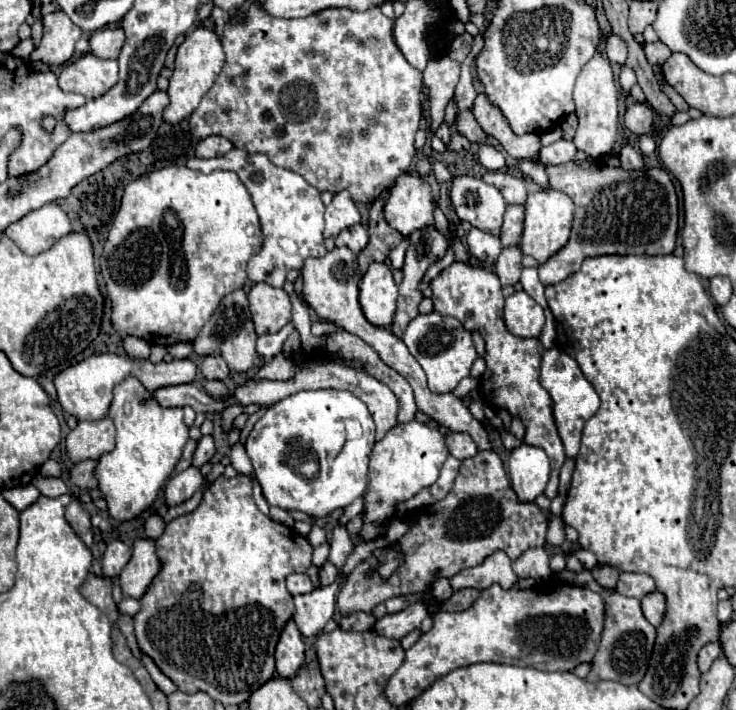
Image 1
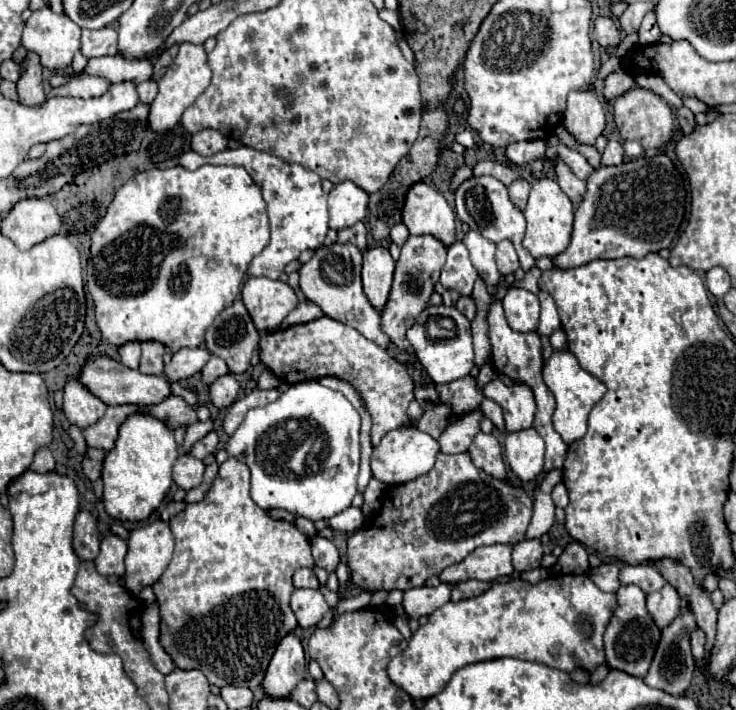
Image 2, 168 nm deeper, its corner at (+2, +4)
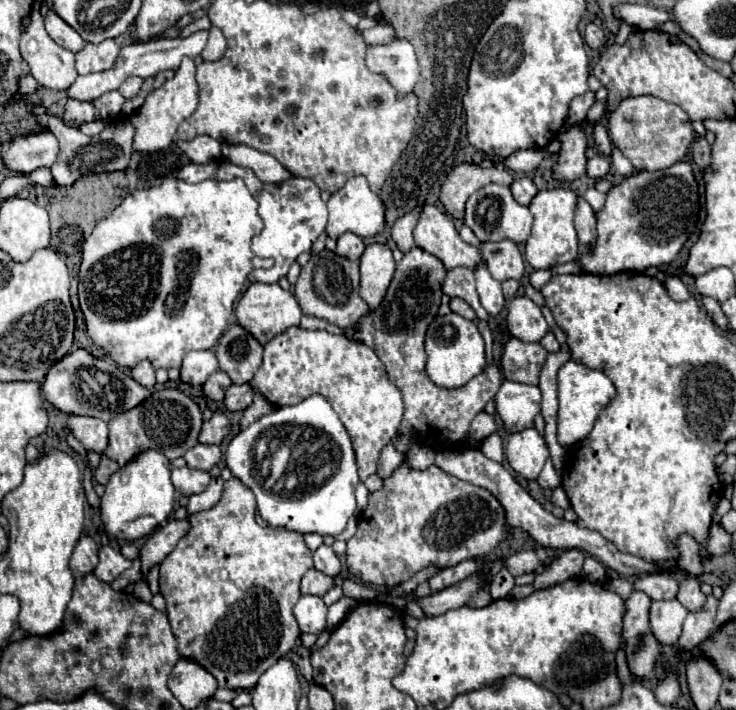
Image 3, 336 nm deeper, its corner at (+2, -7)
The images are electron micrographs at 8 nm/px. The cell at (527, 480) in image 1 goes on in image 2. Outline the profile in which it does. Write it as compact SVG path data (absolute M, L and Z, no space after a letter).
M532 427L508 433L504 453L520 481L536 479L544 467L544 439Z

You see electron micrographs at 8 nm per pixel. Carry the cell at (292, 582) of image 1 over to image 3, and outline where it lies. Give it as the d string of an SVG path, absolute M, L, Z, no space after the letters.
M308 570L302 578L300 584L300 592L302 594L314 594L314 596L324 596L330 588L334 586L334 578L318 572L318 570Z

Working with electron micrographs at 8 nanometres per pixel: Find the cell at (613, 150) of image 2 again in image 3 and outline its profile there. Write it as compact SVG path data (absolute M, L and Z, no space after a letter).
M598 154L592 160L588 160L586 174L590 178L604 178L608 174L608 170L610 170L610 162L608 162L608 158L604 154Z

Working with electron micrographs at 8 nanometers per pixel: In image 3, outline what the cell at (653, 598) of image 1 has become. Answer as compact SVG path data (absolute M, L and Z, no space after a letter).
M678 600L652 602L650 626L660 644L674 646L682 634L682 624L688 610Z

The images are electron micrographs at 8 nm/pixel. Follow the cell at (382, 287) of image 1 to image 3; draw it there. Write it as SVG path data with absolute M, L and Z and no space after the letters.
M368 244L360 258L360 296L376 310L390 286L392 274L396 270L392 252L386 244Z

